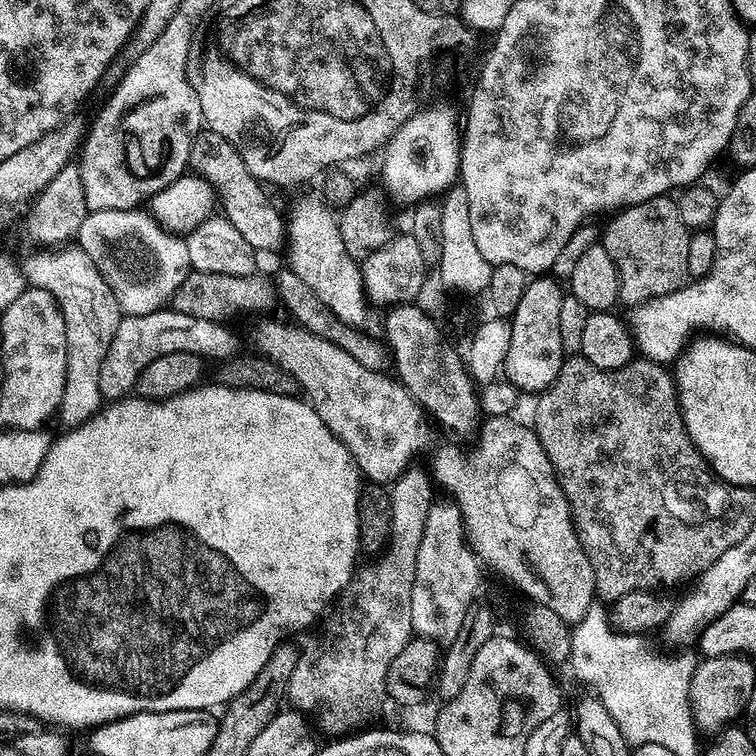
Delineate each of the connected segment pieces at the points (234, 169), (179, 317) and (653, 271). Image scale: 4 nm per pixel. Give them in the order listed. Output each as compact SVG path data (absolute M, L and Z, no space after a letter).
M201 130L192 143L188 168L203 178L207 184L212 185L223 215L227 216L234 230L238 230L238 234L242 234L242 238L250 242L253 250L263 254L263 252L276 252L279 248L281 251L285 247L285 217L283 215L280 217L279 210L264 193L265 185L250 174L238 150L226 138L209 130Z
M171 308L146 315L123 315L99 370L101 397L108 402L127 397L136 385L138 374L165 354L192 353L203 360L212 359L212 362L239 355L238 336L230 327L223 321L195 318Z
M671 195L627 205L612 218L604 232L602 228L602 243L606 254L614 258L618 270L621 305L635 306L662 294L670 294L689 283L686 258L690 255L690 229L686 222L682 222Z

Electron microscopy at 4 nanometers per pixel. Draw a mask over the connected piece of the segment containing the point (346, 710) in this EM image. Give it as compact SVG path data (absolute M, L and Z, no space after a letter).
M409 467L399 479L393 481L389 489L391 534L387 544L379 555L369 559L372 560L369 564L361 563L353 571L352 580L336 597L327 615L319 621L315 629L316 637L300 648L298 666L294 666L294 674L290 674L287 703L305 717L313 716L317 726L328 738L343 738L367 725L364 723L375 714L376 707L380 704L380 696L382 700L385 695L384 683L386 670L390 670L390 662L394 662L394 658L402 654L402 650L414 636L410 622L410 590L414 590L414 566L418 562L418 545L422 543L426 516L435 499L431 475L425 469L423 471L416 467Z

